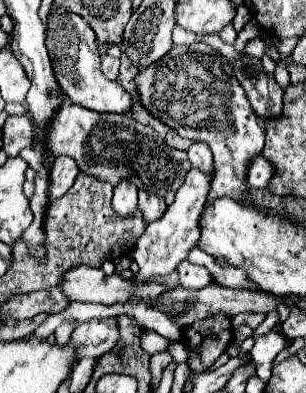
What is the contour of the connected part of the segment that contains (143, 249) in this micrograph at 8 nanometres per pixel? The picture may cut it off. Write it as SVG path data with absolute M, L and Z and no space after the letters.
M197 168L189 170L187 178L183 178L183 186L175 194L175 202L165 210L163 218L159 222L151 222L143 236L137 240L133 248L133 258L137 258L137 264L141 264L139 274L135 276L139 282L147 282L155 276L171 274L181 260L187 258L187 252L195 248L199 240L199 216L203 210L203 204L207 202L207 192L213 176L201 174Z

